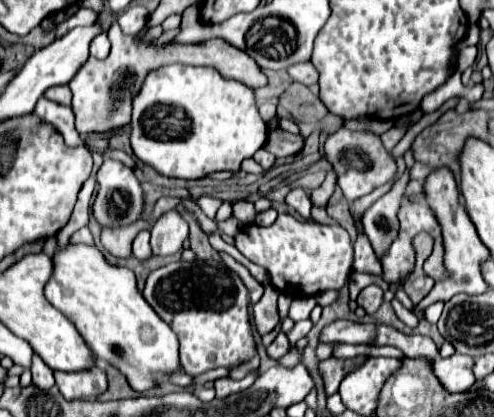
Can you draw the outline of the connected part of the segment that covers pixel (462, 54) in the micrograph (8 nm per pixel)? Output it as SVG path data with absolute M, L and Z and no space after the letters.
M465 47L459 51L459 59L457 59L457 71L465 71L467 67L473 65L477 57L477 47Z

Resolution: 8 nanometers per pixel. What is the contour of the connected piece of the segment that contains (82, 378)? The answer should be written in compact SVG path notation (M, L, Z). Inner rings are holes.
M93 365L93 369L85 371L53 371L55 375L55 385L63 393L65 399L89 399L97 397L107 389L107 375L105 369L99 365Z

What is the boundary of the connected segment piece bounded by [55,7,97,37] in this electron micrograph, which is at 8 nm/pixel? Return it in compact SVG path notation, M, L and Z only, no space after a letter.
M79 7L79 11L75 11L67 21L63 21L61 25L55 27L55 37L65 35L69 29L73 29L77 25L91 25L95 19L97 19L97 13L95 11L85 9L85 7Z

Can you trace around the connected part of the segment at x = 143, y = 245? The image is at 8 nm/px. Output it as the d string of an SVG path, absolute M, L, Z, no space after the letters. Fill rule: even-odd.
M141 231L133 241L133 255L139 261L147 261L151 257L151 245L149 245L149 231Z

